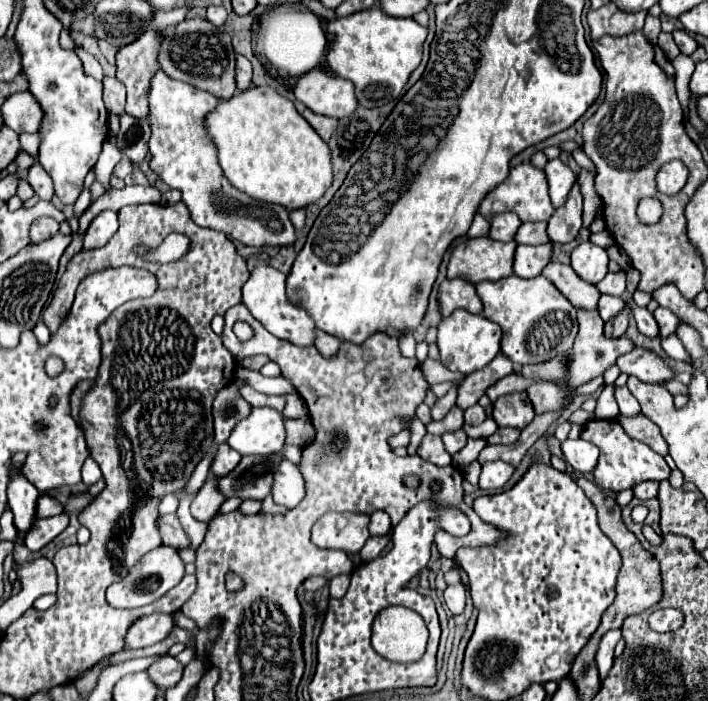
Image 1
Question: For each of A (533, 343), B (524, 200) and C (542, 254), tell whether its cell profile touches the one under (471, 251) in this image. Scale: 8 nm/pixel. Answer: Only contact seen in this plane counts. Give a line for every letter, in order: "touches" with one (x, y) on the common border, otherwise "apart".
A: touches (495, 280)
B: apart
C: touches (513, 259)

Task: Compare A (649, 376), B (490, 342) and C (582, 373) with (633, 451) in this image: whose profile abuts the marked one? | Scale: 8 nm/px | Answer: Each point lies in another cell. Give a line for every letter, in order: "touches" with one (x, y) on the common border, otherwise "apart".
A: apart
B: apart
C: apart

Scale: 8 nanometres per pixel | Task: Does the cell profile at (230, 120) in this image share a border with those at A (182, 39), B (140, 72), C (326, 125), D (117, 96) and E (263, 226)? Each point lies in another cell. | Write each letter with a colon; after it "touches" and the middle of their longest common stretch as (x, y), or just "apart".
A: touches (235, 93)
B: apart
C: touches (313, 128)
D: apart
E: touches (226, 175)

